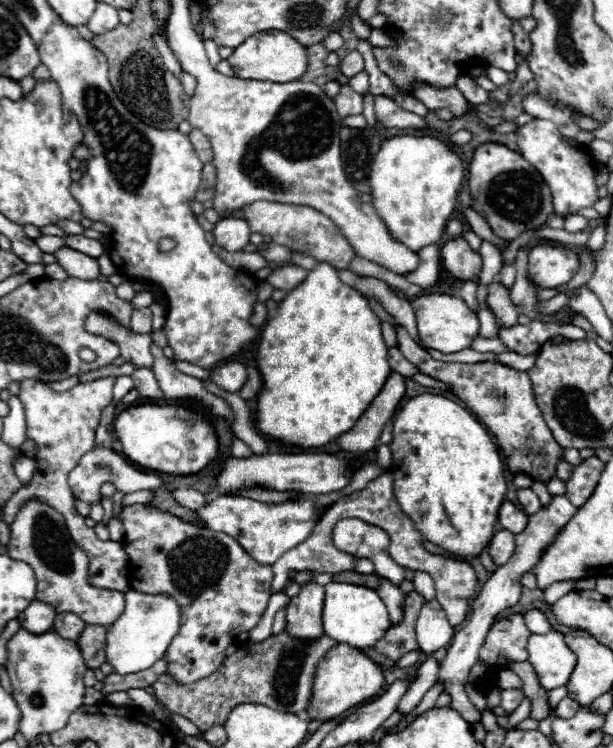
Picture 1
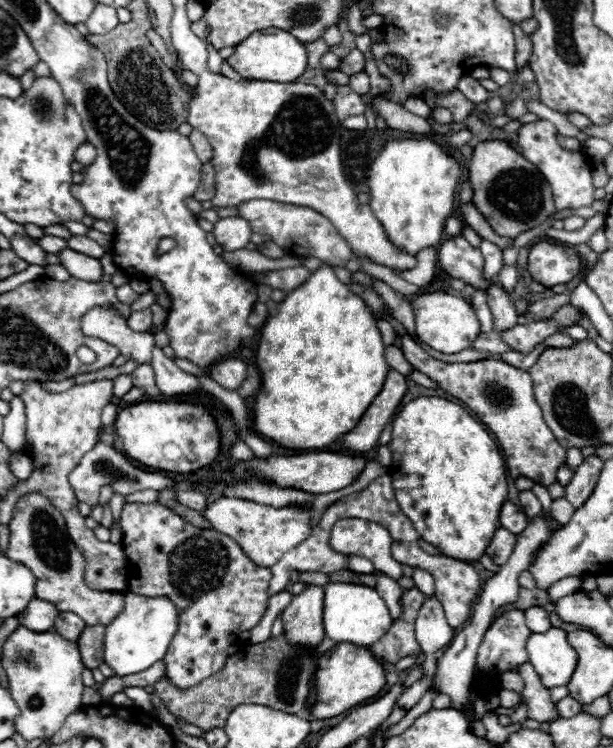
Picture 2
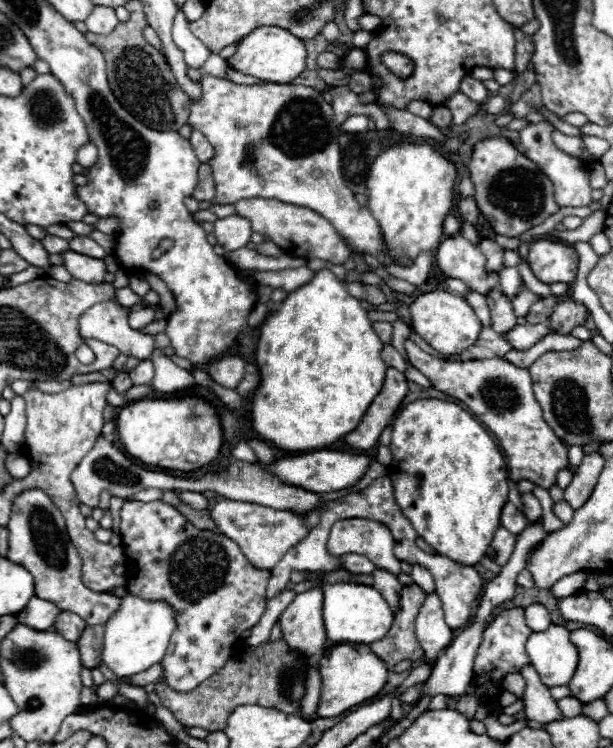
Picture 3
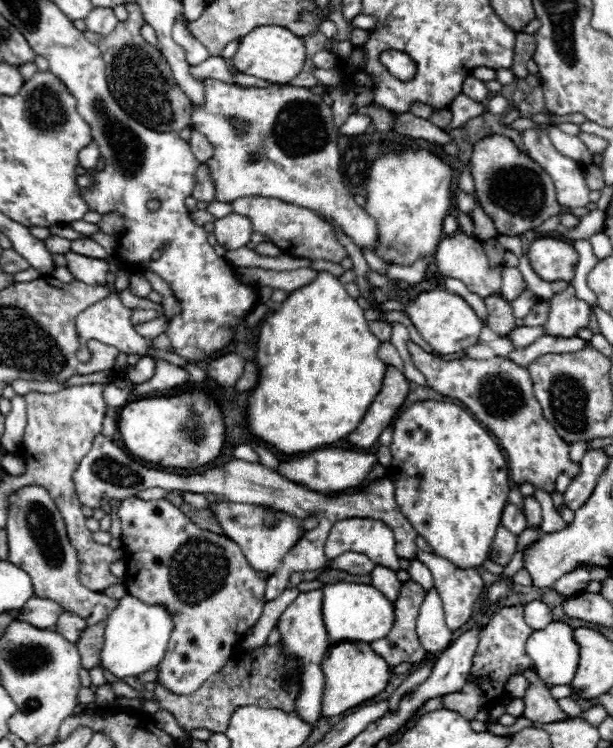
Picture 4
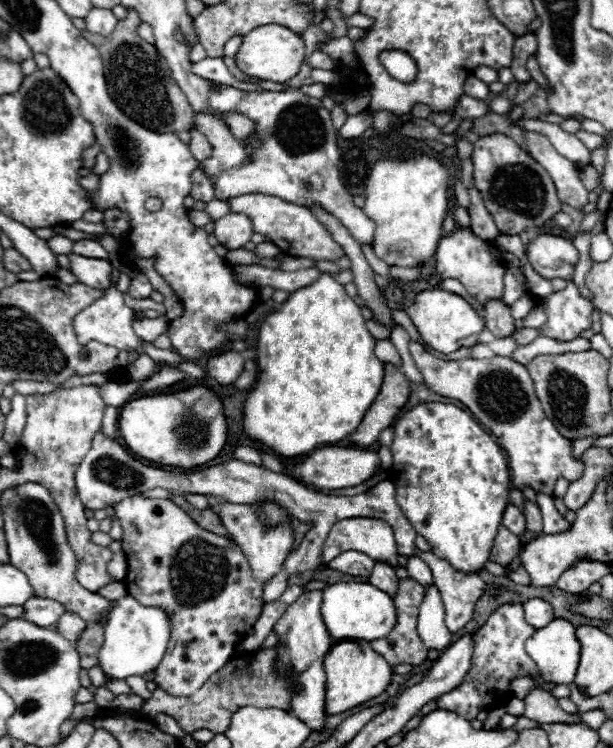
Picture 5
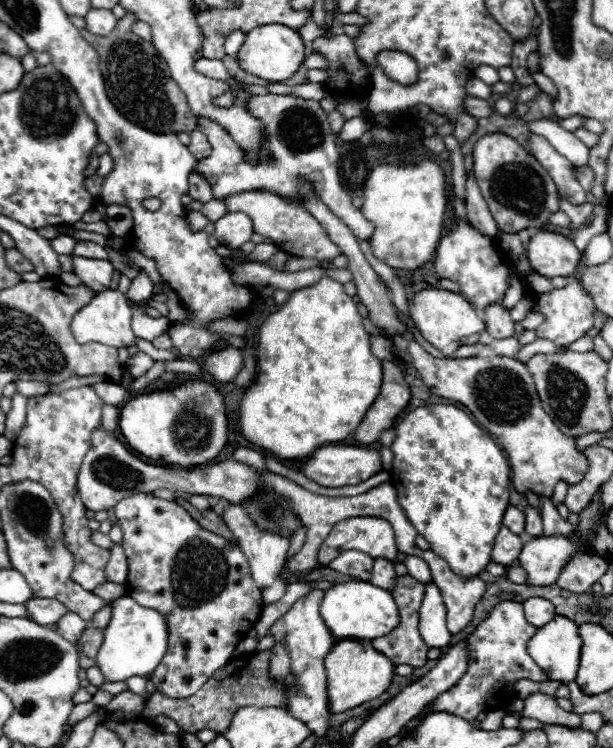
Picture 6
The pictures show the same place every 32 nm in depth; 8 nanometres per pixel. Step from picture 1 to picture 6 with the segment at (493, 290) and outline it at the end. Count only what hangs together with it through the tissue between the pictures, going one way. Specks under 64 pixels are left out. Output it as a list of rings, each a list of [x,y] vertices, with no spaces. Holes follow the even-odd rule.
[[[490,304],[484,310],[484,318],[486,318],[486,330],[494,338],[514,336],[514,320],[512,320],[510,312],[502,304]]]

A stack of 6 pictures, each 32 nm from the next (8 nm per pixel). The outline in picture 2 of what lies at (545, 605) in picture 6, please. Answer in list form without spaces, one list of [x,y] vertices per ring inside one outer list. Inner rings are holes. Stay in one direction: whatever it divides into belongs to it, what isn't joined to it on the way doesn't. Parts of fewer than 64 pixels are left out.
[[[532,606],[524,612],[526,616],[526,626],[536,632],[536,634],[544,634],[546,630],[550,630],[550,620],[548,620],[548,614],[546,610],[538,608],[538,606]]]

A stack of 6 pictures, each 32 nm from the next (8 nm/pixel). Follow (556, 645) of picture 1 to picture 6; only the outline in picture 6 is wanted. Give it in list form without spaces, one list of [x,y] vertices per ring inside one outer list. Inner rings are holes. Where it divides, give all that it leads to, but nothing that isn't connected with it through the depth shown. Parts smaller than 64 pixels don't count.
[[[554,616],[546,626],[538,628],[528,642],[528,654],[542,666],[548,680],[564,684],[576,678],[580,648],[582,640],[578,636],[578,626],[564,616]]]

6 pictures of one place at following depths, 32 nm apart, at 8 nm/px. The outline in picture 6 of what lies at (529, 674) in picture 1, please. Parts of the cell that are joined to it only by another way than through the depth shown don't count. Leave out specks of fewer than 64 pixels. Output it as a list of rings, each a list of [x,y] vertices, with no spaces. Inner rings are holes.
[[[536,692],[536,694],[528,696],[528,698],[524,698],[522,716],[540,720],[544,724],[562,724],[562,726],[570,726],[570,728],[576,728],[580,724],[578,714],[562,710],[558,706],[556,698],[548,696],[548,694],[542,694],[542,692]]]

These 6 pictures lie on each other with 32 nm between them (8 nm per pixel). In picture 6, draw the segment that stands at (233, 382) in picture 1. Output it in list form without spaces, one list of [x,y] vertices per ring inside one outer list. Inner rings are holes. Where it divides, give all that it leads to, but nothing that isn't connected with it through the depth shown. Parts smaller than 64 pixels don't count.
[[[228,346],[228,348],[220,348],[220,350],[214,350],[212,354],[206,356],[204,360],[204,370],[216,380],[216,382],[232,382],[240,368],[244,364],[244,358],[242,358],[242,352]]]

